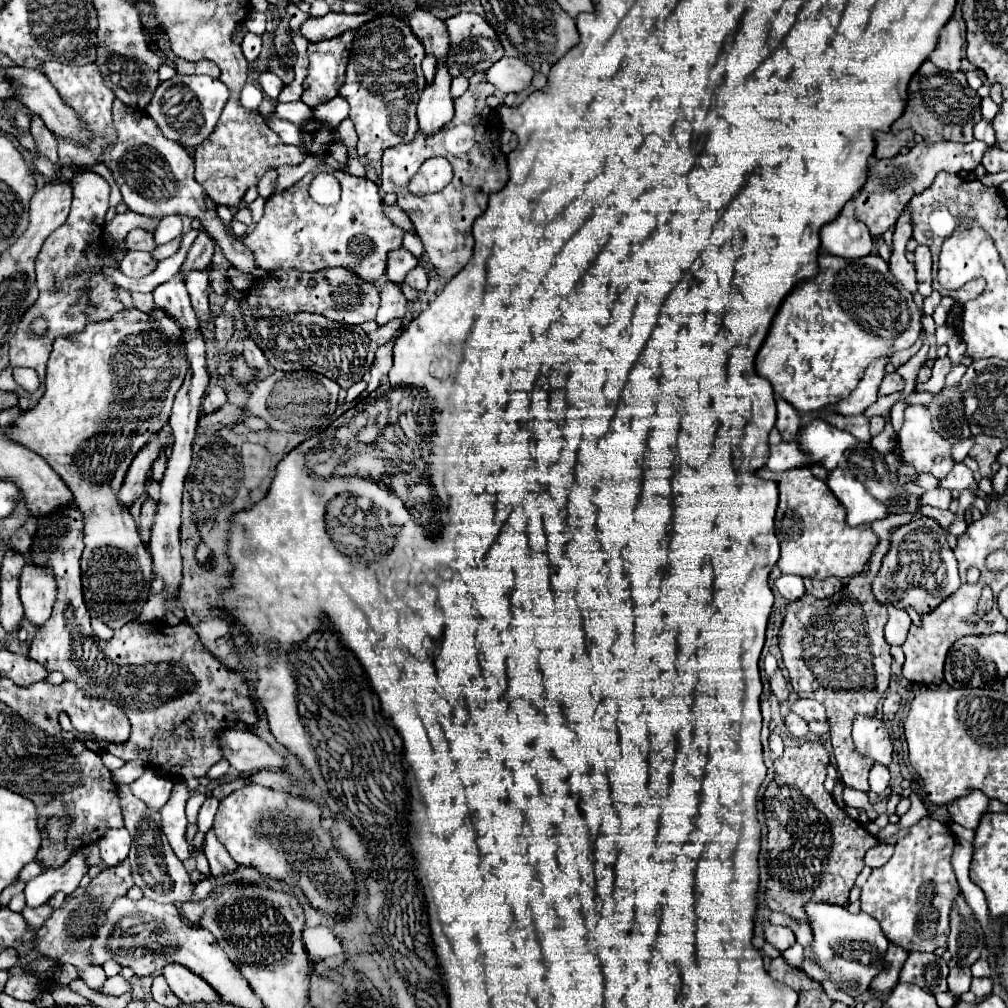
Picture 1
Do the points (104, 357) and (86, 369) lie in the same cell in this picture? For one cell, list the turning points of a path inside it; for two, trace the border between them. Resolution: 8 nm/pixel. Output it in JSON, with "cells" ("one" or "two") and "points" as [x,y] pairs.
{"cells":"one","points":[[96,362]]}

